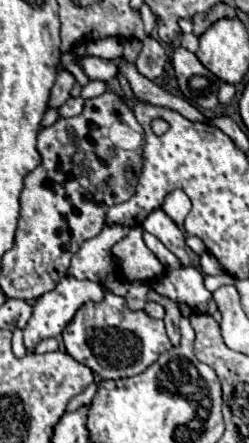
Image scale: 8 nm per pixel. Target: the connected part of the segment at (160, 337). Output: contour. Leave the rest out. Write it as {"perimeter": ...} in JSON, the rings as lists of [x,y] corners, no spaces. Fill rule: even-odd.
{"perimeter":[[[104,290],[102,302],[88,302],[78,308],[76,316],[62,332],[66,352],[78,362],[92,368],[102,378],[130,378],[144,372],[156,358],[172,348],[162,320],[150,318],[146,312],[132,312],[122,296]]]}

